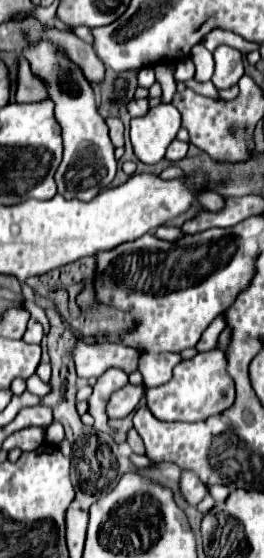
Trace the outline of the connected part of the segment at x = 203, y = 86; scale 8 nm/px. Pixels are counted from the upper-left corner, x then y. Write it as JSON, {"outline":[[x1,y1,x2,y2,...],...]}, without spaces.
{"outline":[[194,79,185,82,187,88,194,90,196,93,219,100,220,97,216,87,211,81,205,83,196,82]]}

